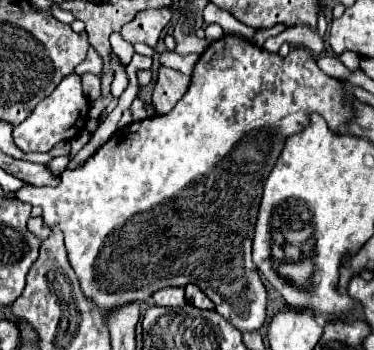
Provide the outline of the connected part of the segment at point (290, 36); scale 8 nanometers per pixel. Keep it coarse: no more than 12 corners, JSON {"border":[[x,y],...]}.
{"border":[[293,25],[269,37],[263,47],[277,53],[285,41],[289,45],[323,51],[323,39],[317,27]]}

